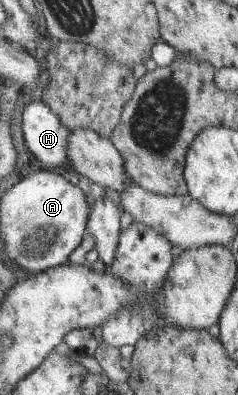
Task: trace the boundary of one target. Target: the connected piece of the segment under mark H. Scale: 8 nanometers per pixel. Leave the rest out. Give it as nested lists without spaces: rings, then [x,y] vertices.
[[[39,97],[24,107],[22,130],[28,150],[46,169],[65,166],[73,130]]]

